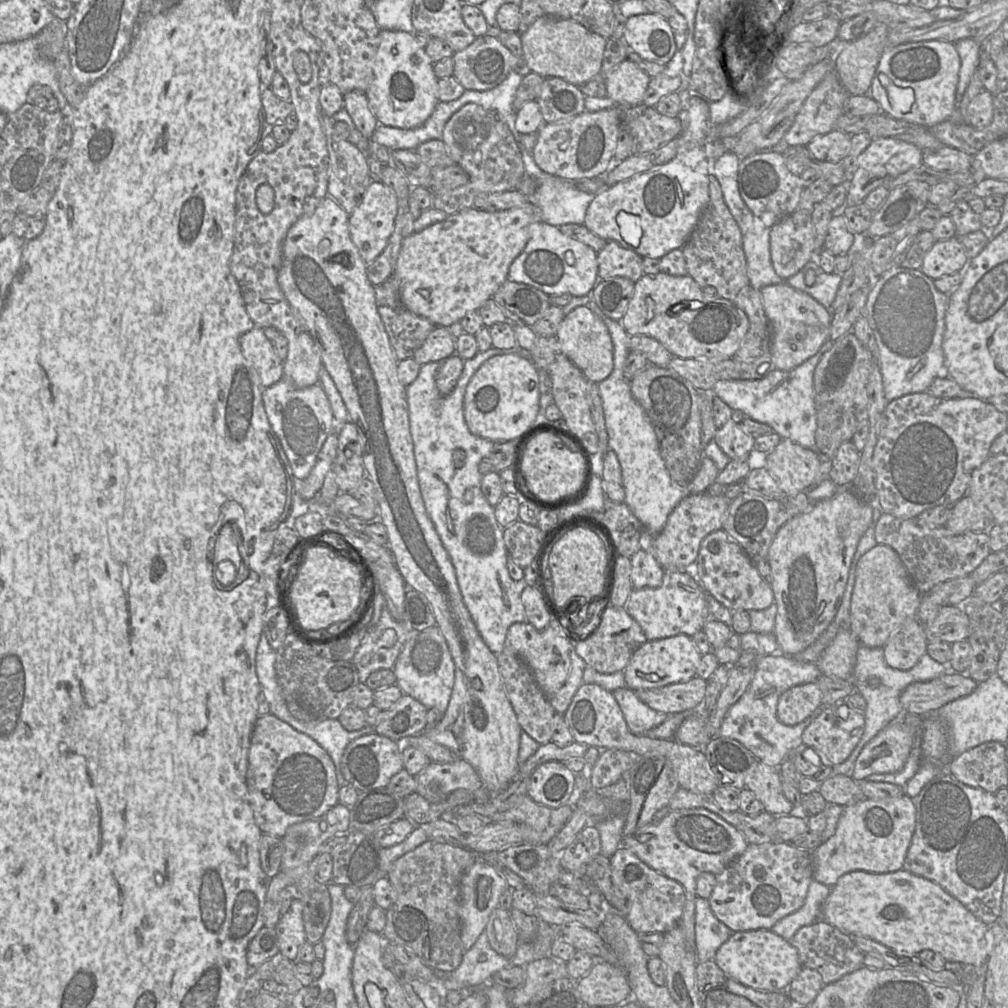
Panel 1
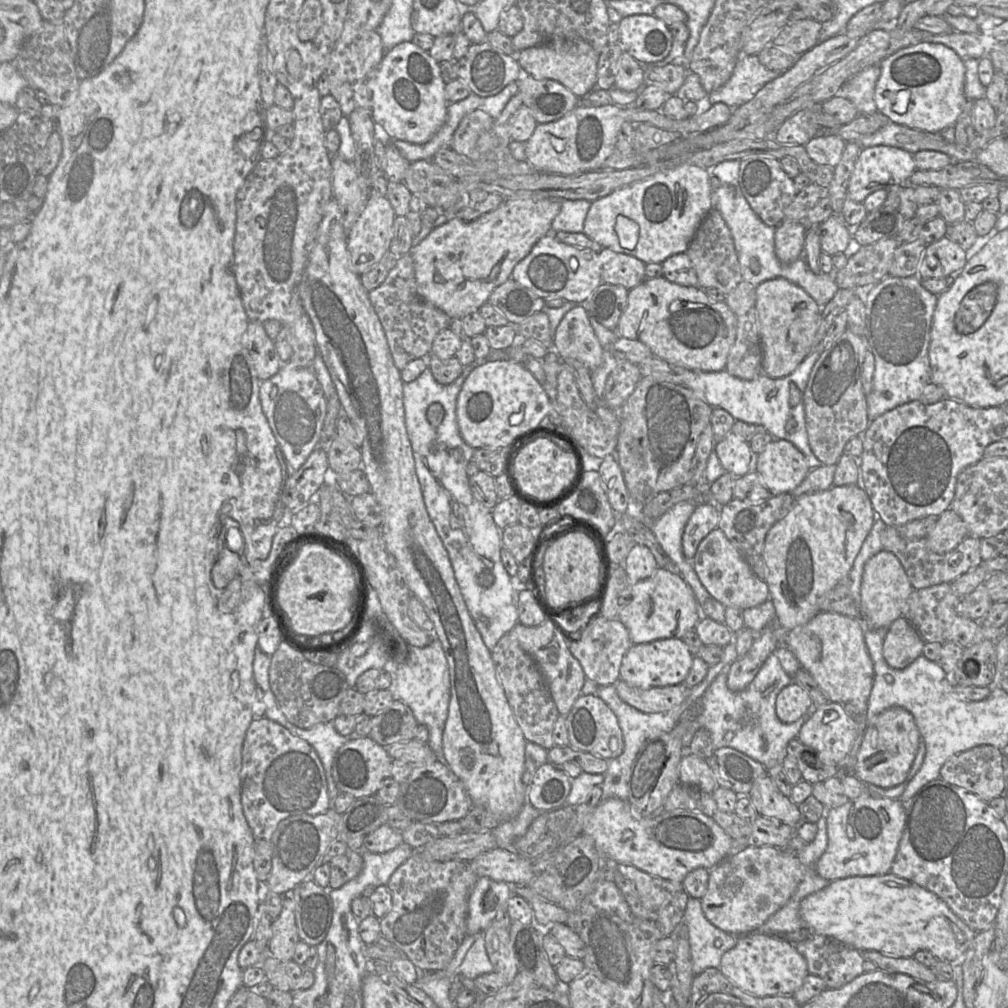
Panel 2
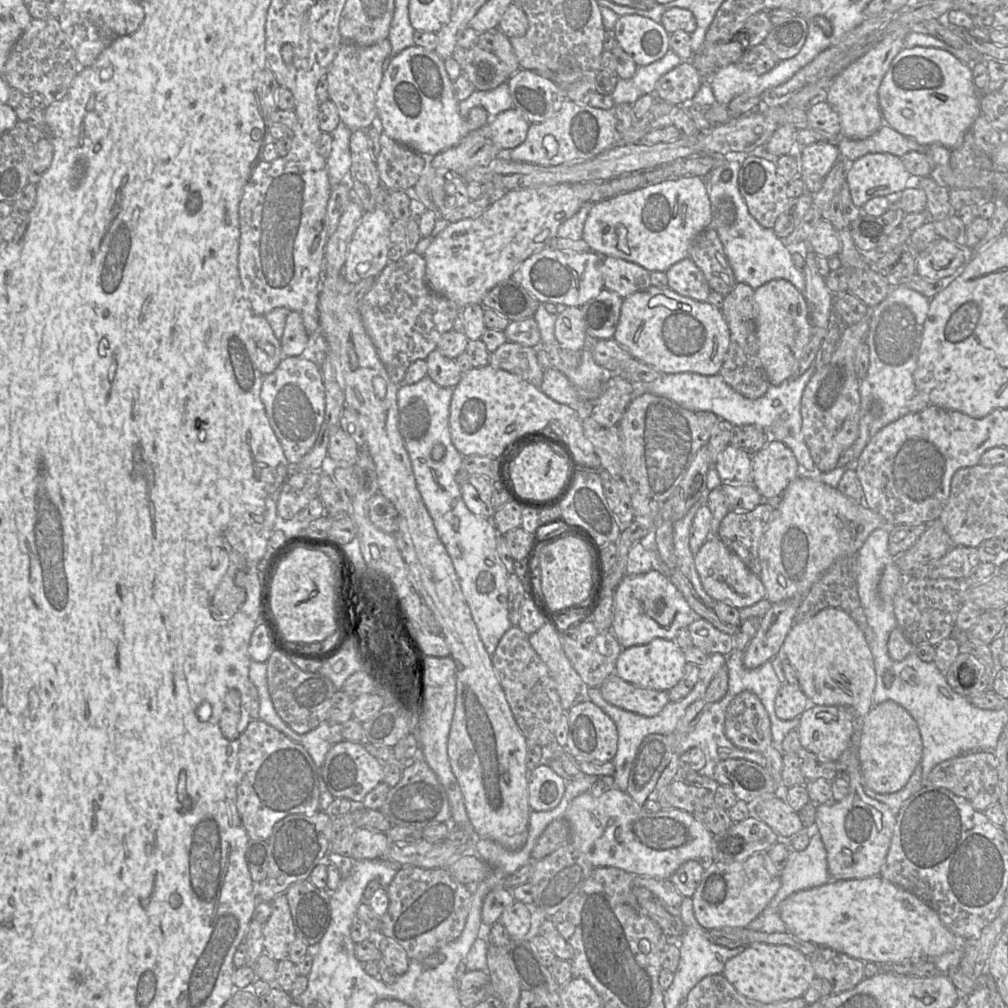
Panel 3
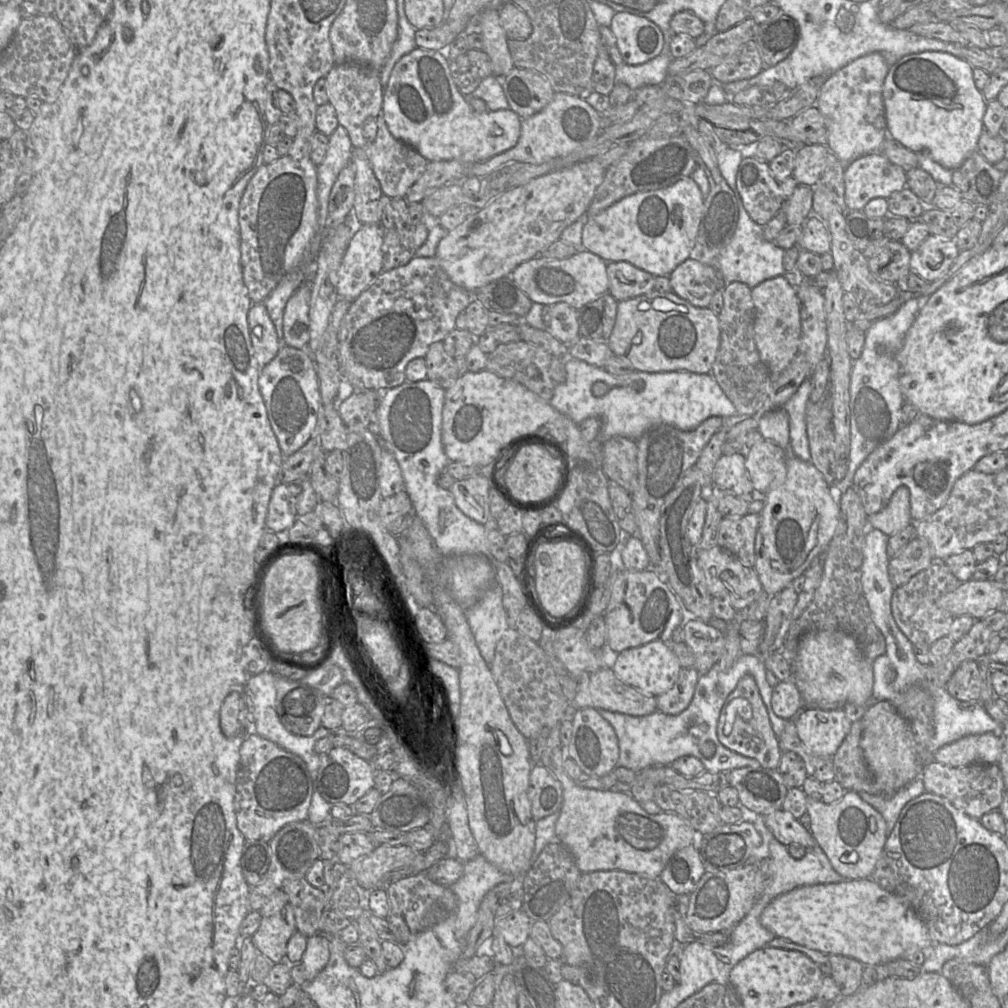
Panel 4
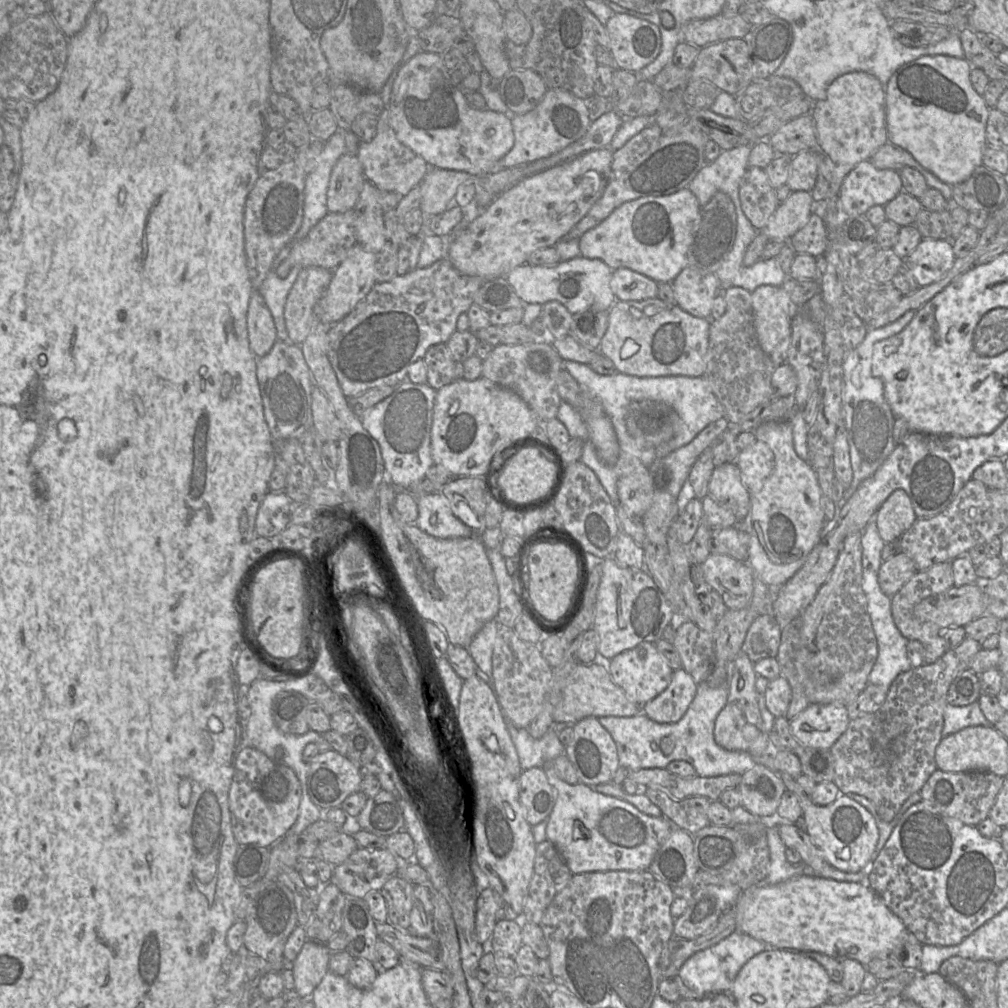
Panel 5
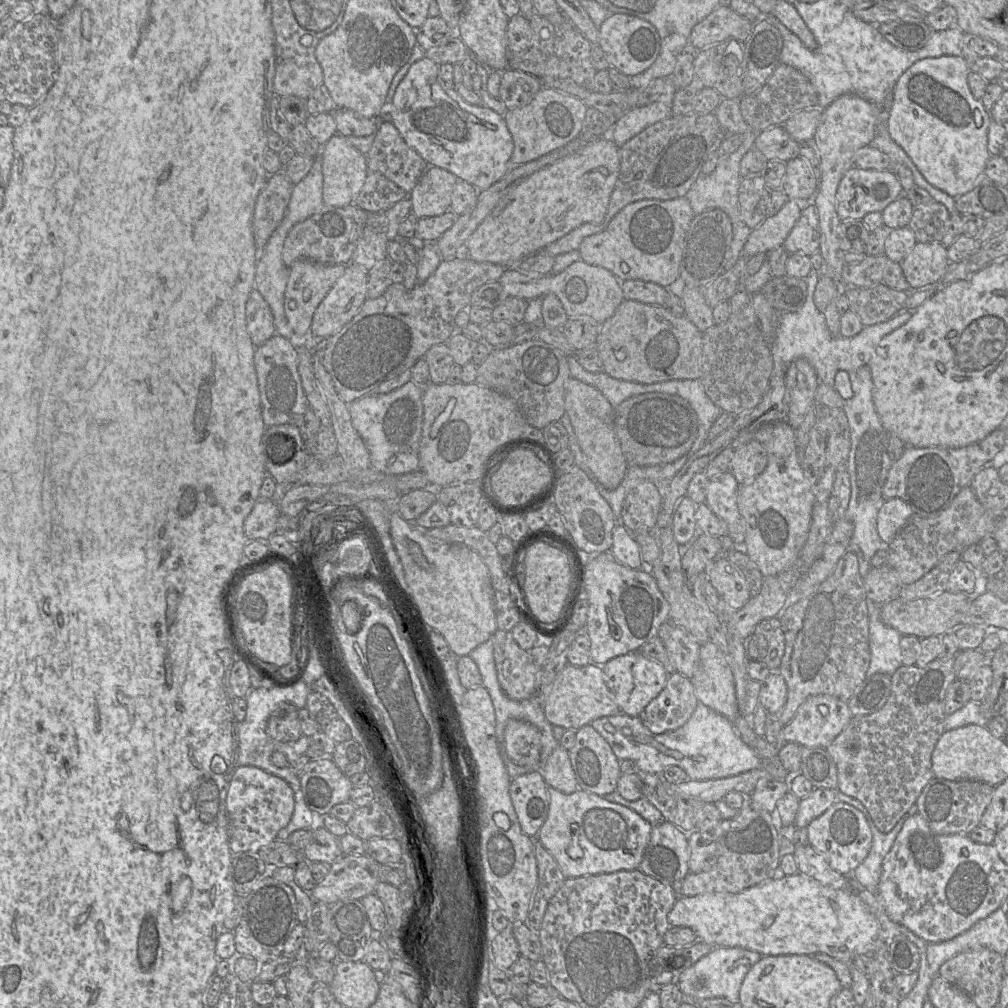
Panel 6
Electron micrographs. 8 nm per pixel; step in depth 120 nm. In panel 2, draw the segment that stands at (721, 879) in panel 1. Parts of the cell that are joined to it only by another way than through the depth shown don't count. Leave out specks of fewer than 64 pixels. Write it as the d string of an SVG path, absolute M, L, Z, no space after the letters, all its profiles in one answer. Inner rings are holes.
M773 846L735 849L709 870L708 888L701 898L705 917L717 928L734 936L757 931L794 894L804 875L797 856L786 855Z

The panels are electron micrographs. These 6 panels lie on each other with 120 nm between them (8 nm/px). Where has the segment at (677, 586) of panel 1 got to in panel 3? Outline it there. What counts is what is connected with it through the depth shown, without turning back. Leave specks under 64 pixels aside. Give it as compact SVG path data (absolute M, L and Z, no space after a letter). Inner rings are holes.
M652 569L645 574L625 576L614 591L611 631L622 648L647 644L654 638L674 640L681 628L696 617L682 593L664 574Z

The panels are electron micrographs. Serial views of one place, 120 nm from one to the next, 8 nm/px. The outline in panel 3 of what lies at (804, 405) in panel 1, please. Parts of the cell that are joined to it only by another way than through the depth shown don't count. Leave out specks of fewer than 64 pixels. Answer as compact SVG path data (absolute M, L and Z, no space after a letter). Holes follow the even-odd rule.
M812 364L802 375L795 379L787 379L779 385L770 385L766 393L757 399L748 399L733 390L718 373L701 375L694 372L678 372L662 374L651 382L633 384L633 398L644 393L666 397L683 408L691 411L708 411L732 425L756 425L766 432L771 439L786 444L793 452L801 473L816 474L816 465L802 434L801 398L809 379L816 368ZM788 413L788 419L782 420L781 414Z

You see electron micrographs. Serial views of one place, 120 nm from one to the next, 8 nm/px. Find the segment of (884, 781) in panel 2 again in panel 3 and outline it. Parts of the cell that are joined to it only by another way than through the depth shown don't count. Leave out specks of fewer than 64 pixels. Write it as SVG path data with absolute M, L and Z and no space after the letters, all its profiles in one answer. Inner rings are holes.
M892 700L871 708L863 719L859 744L861 774L866 787L880 794L901 790L921 763L922 755L920 729L907 710Z

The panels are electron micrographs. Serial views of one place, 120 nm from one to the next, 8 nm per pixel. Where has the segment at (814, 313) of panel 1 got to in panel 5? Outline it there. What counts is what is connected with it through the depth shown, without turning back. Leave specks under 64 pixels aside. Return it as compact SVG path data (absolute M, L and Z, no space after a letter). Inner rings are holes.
M761 285L752 293L754 327L763 351L776 366L787 362L792 336L792 319L799 307L795 306L781 286Z

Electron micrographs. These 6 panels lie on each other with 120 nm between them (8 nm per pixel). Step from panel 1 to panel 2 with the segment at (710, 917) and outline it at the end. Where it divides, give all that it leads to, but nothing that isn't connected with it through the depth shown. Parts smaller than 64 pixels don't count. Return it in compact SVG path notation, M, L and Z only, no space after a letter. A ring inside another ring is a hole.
M689 897L683 921L688 928L694 977L707 968L719 968L722 955L736 945L738 937L726 933L709 922L703 913L701 899Z

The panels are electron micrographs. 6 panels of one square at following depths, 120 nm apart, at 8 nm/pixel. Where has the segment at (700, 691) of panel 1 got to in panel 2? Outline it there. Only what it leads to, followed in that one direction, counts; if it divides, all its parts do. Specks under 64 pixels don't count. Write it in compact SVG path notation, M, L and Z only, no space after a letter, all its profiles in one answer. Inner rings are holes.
M623 680L615 683L622 701L644 713L665 712L681 704L688 696L689 689L684 683L665 687L639 689Z

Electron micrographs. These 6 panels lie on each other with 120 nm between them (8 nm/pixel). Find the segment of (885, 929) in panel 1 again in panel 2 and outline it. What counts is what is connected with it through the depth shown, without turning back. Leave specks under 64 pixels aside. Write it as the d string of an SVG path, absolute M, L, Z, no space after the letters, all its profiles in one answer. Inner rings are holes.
M890 872L884 875L852 876L831 881L824 889L814 892L802 899L800 903L800 917L804 926L813 934L836 939L860 952L875 950L892 957L910 958L918 951L926 950L934 955L939 961L948 963L960 961L976 935L976 932L970 929L956 914L954 914L948 905L936 894Z

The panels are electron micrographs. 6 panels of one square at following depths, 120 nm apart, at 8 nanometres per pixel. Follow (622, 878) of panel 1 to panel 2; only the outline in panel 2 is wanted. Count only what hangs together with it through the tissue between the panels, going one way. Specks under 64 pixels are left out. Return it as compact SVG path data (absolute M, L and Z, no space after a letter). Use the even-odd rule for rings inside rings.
M614 864L625 879L634 882L647 908L655 910L658 918L656 927L661 934L669 936L683 921L689 895L682 882L652 876L627 864Z

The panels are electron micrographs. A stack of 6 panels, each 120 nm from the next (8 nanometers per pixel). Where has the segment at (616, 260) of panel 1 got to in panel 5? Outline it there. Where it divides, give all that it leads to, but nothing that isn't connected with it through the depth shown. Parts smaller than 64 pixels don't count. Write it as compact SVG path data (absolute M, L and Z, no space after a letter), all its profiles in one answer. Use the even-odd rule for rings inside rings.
M628 268L613 270L611 288L617 300L641 301L658 296L658 283Z

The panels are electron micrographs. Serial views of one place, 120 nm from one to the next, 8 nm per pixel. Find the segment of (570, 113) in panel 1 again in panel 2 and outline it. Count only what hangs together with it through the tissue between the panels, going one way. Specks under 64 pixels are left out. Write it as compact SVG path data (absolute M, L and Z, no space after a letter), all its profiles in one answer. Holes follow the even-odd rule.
M524 73L516 82L518 84L517 94L520 94L523 104L532 111L538 124L562 118L580 103L579 97L553 79L536 79L528 73Z

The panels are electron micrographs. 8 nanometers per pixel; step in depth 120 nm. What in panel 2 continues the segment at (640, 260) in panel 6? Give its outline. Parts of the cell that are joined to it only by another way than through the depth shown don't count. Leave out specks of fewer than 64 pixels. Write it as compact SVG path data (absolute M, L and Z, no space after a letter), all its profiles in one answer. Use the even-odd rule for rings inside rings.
M679 163L592 201L583 233L603 248L634 256L645 264L662 264L668 257L686 252L711 209L710 170Z

